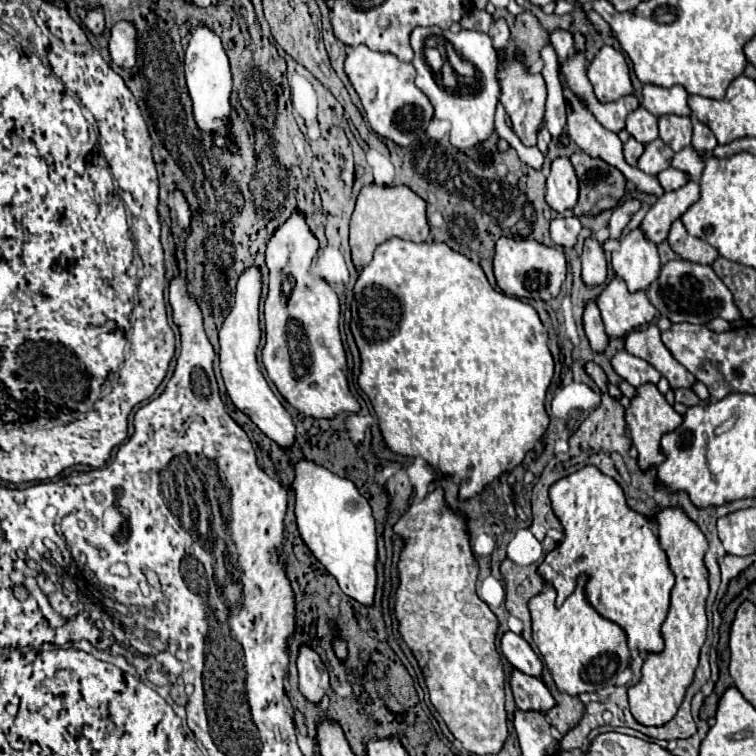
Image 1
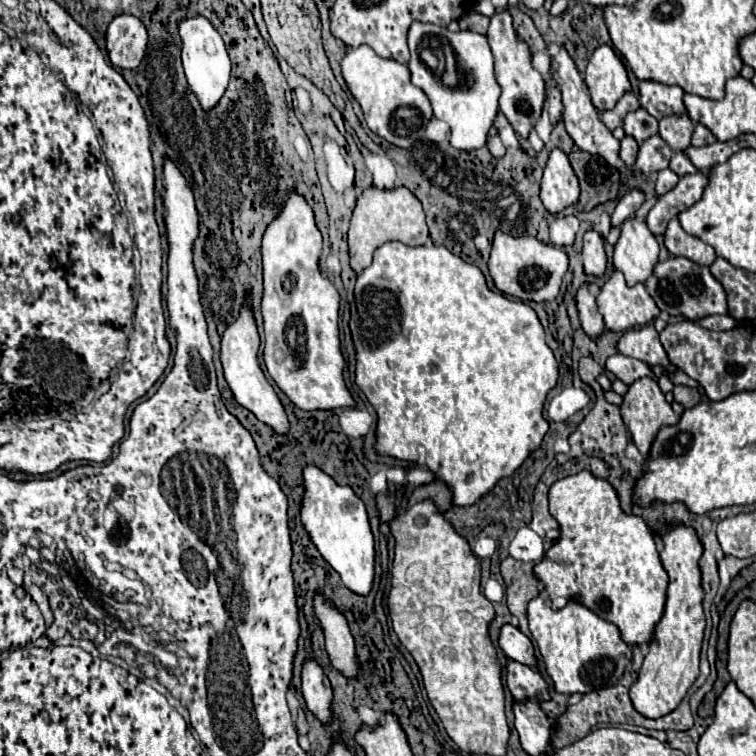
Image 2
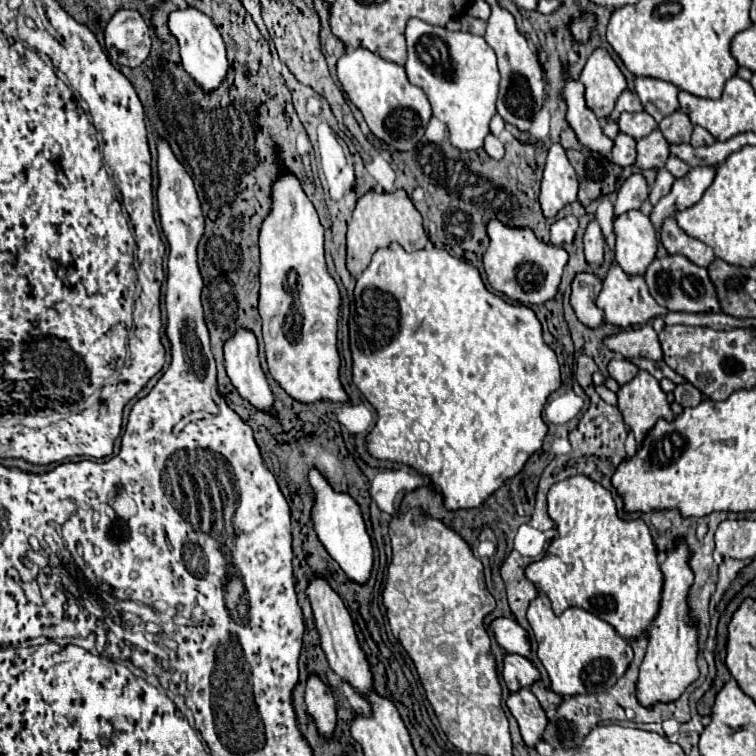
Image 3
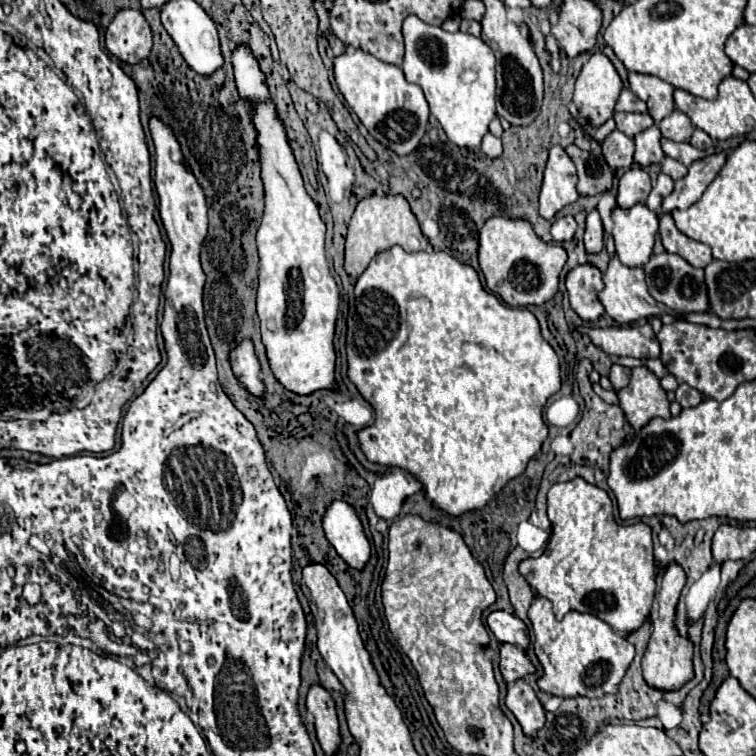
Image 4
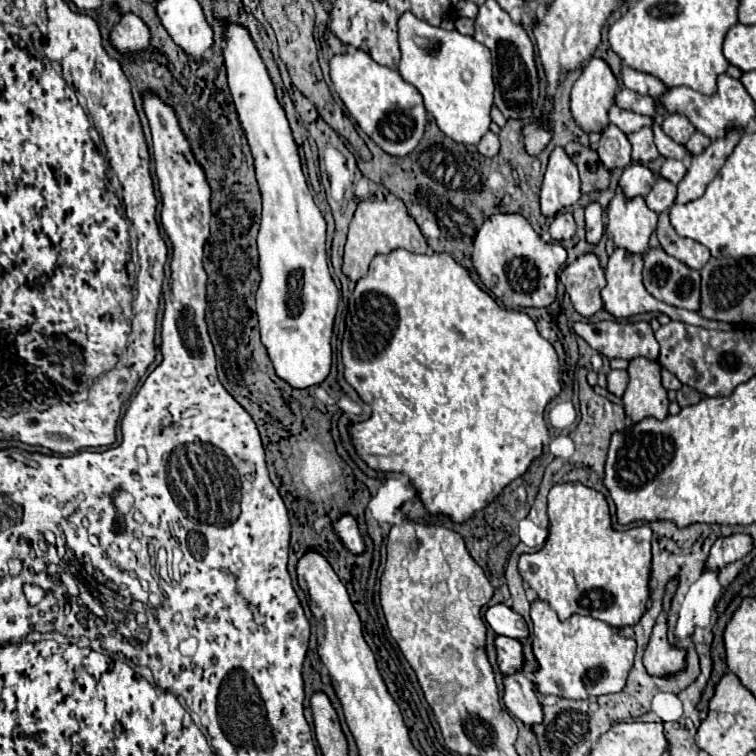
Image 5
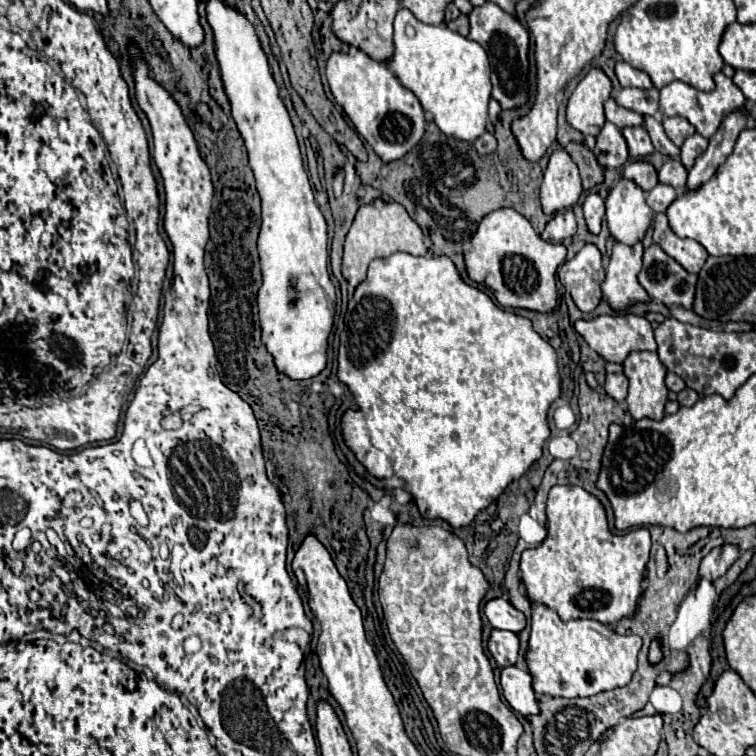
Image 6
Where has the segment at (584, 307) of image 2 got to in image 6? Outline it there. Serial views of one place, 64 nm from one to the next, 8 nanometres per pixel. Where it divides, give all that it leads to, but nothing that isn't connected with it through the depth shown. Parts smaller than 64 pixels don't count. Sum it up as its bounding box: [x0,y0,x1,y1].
[558,244,604,312]

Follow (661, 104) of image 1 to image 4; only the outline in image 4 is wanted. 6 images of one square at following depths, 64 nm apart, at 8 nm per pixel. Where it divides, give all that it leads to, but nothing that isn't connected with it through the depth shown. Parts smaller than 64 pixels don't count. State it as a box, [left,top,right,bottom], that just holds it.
[630,72,674,124]

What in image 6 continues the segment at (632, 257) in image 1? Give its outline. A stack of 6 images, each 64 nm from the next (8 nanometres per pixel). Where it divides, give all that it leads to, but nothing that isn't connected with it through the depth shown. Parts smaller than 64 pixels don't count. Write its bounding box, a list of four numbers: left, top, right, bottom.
[606,176,654,246]

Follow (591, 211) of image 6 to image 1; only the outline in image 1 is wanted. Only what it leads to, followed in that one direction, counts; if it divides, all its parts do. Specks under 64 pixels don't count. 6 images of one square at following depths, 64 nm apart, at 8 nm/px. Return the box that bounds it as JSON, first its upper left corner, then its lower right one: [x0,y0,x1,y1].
[580,238,606,288]

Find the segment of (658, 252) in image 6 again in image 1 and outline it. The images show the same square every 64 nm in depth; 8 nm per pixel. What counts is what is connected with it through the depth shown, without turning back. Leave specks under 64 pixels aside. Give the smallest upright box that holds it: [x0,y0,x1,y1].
[646,260,740,324]

